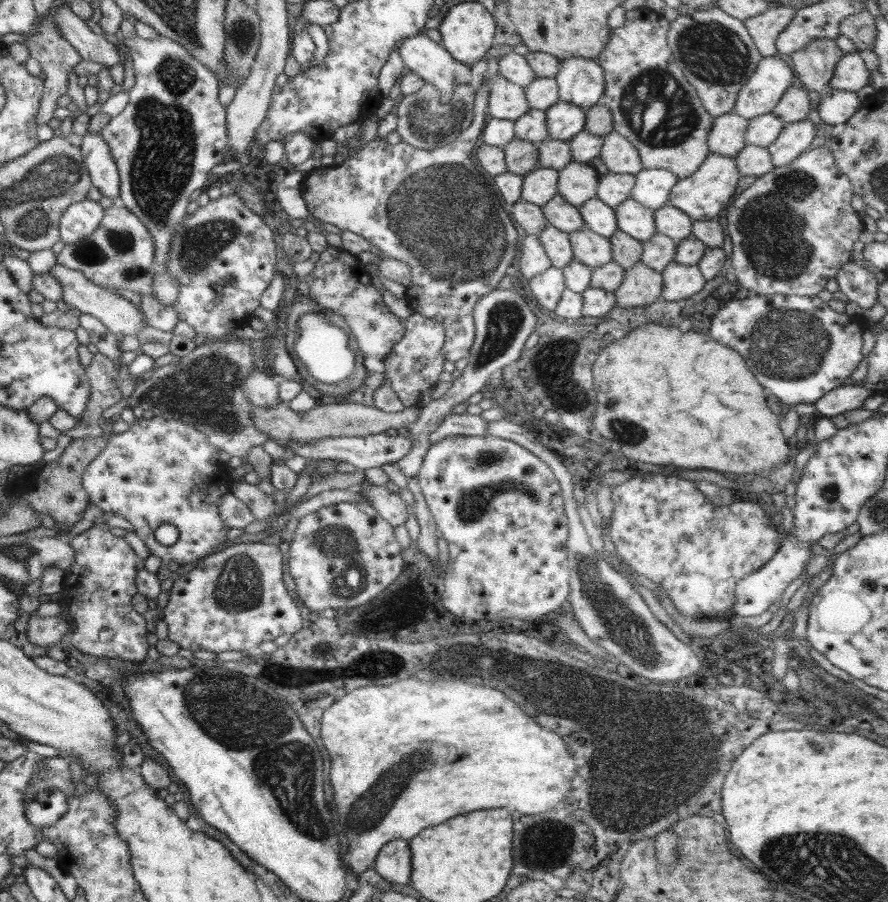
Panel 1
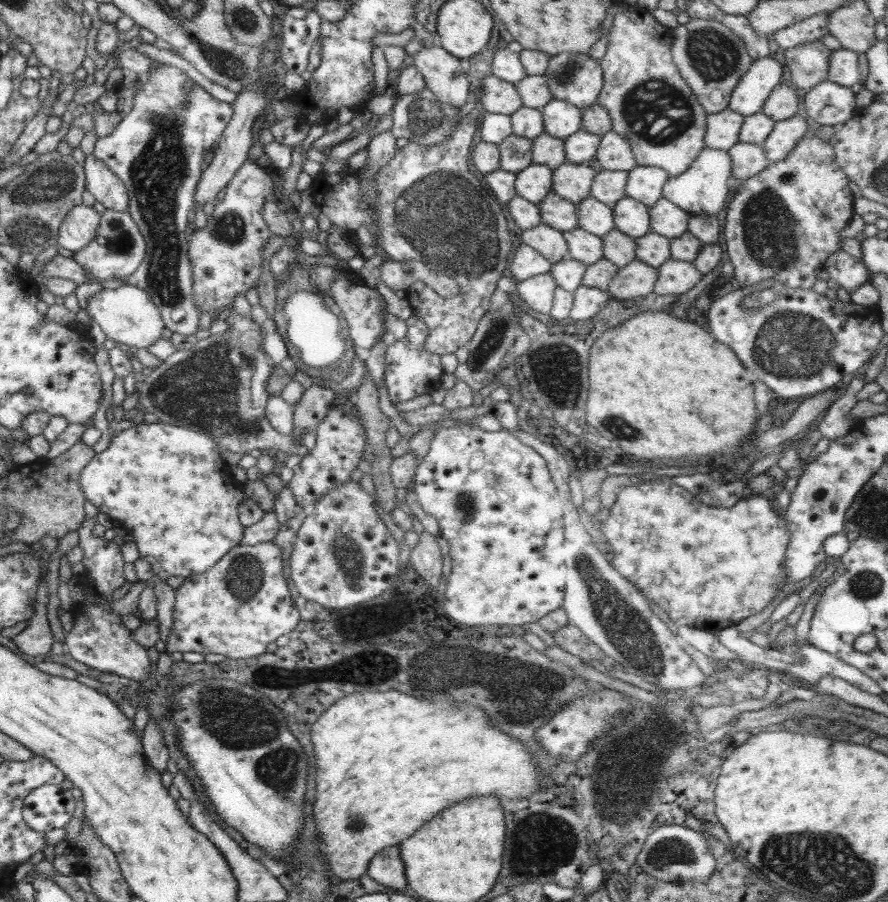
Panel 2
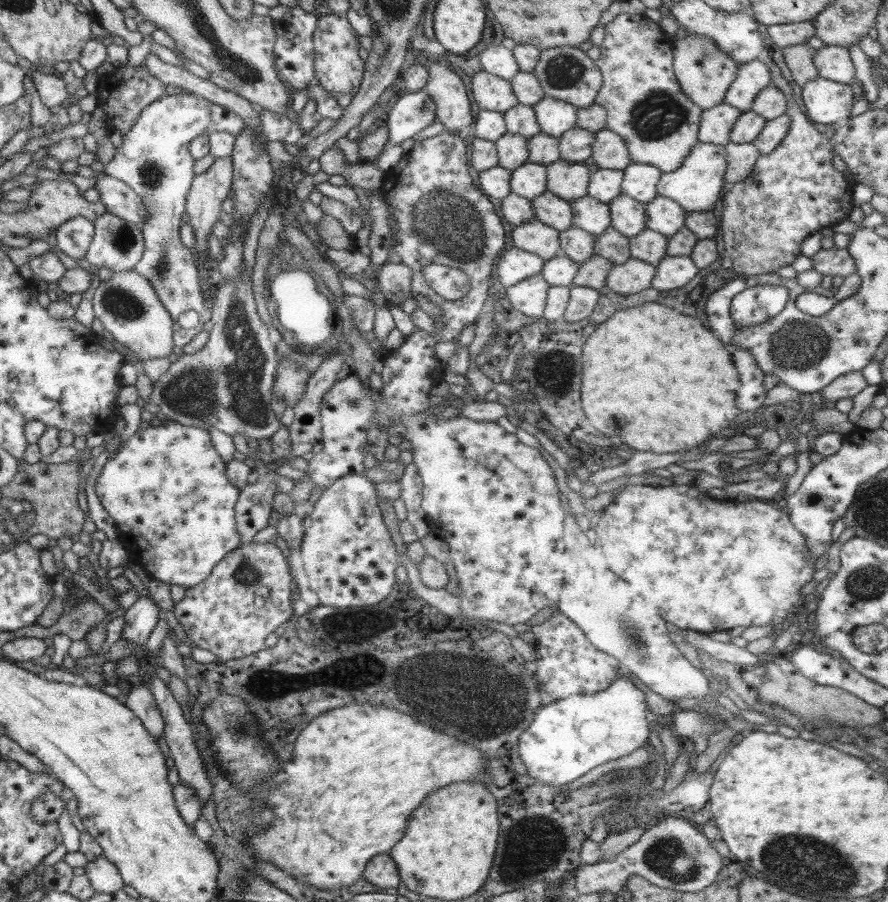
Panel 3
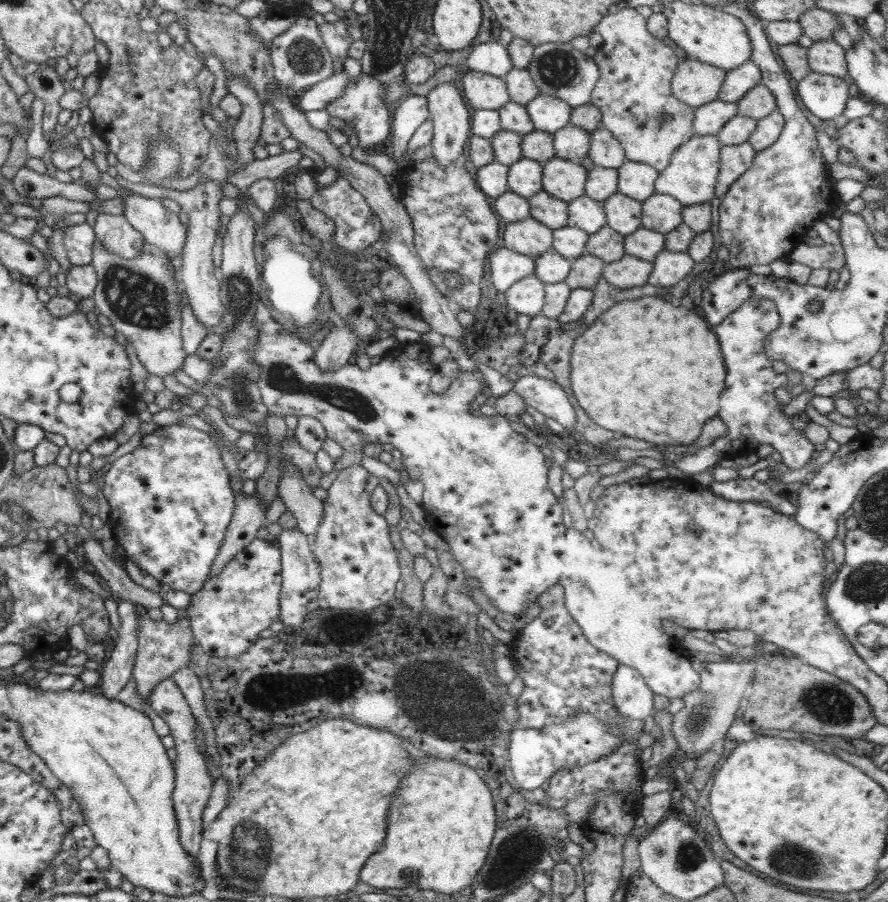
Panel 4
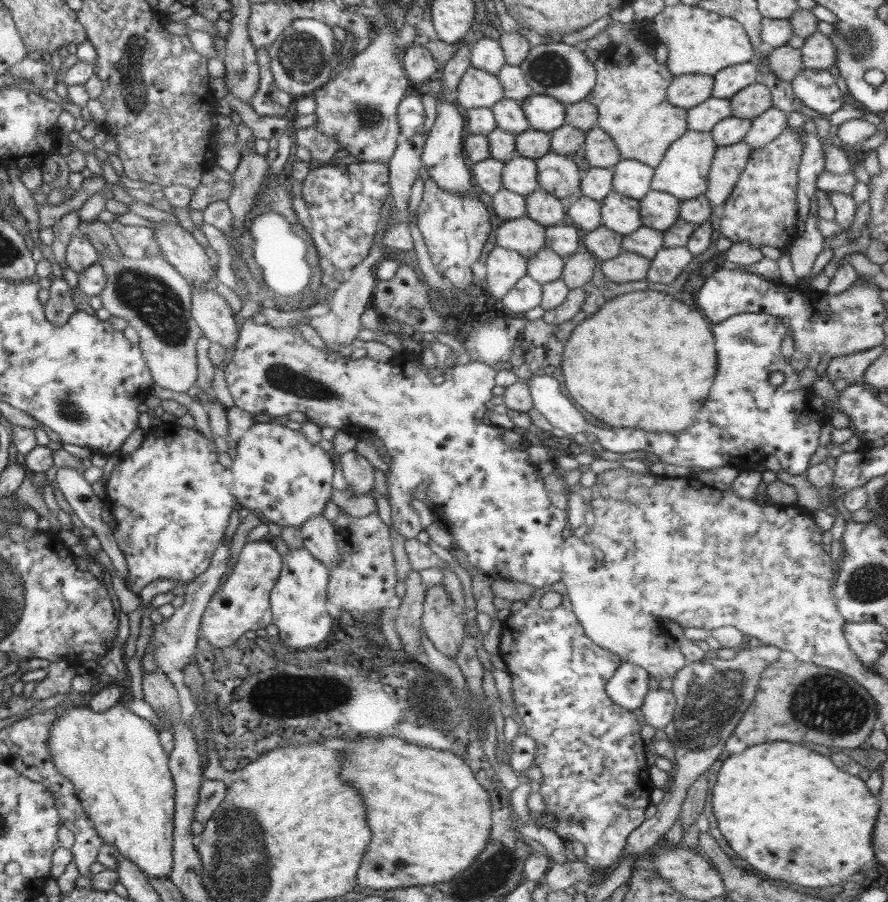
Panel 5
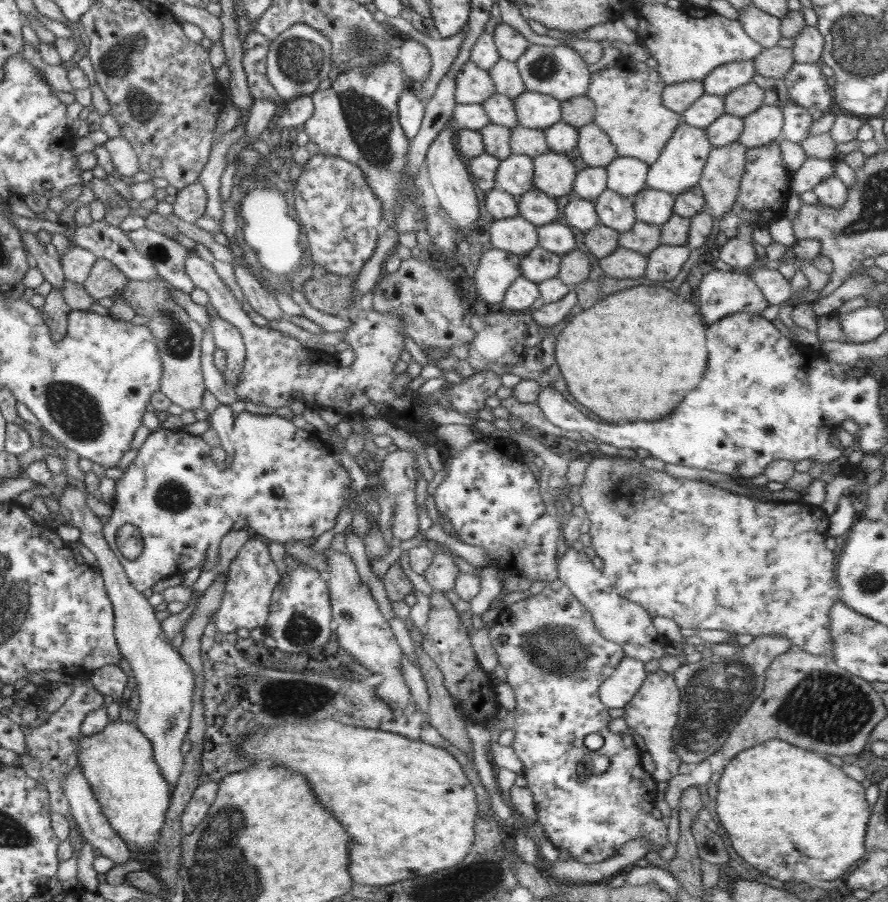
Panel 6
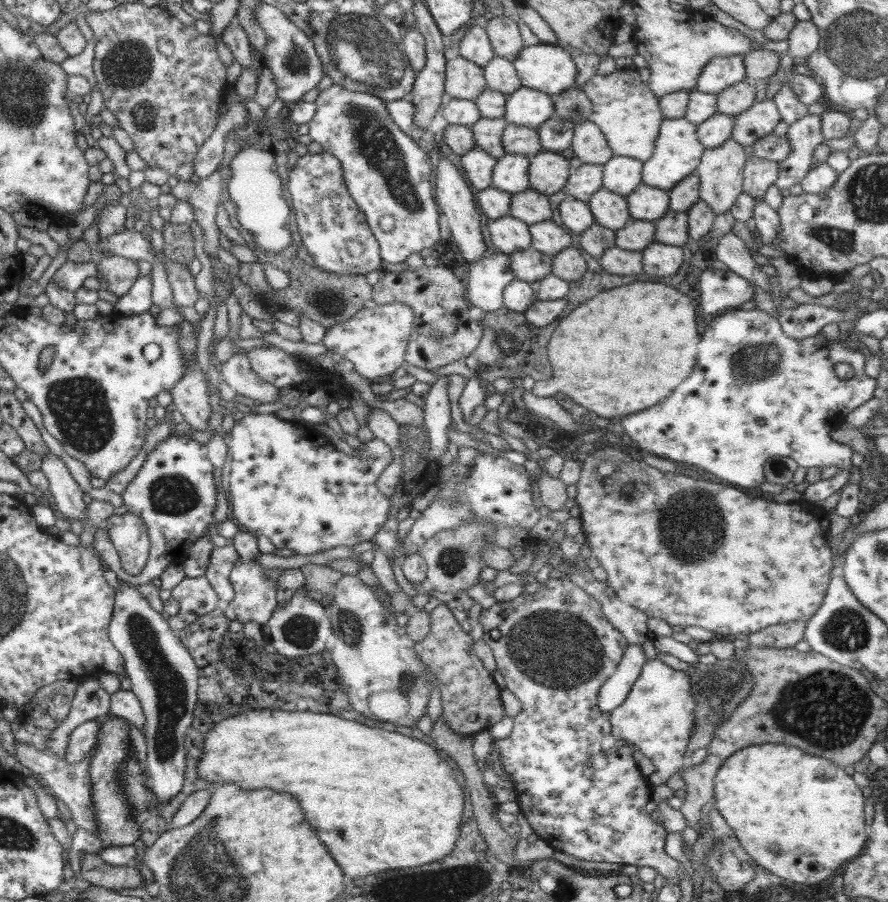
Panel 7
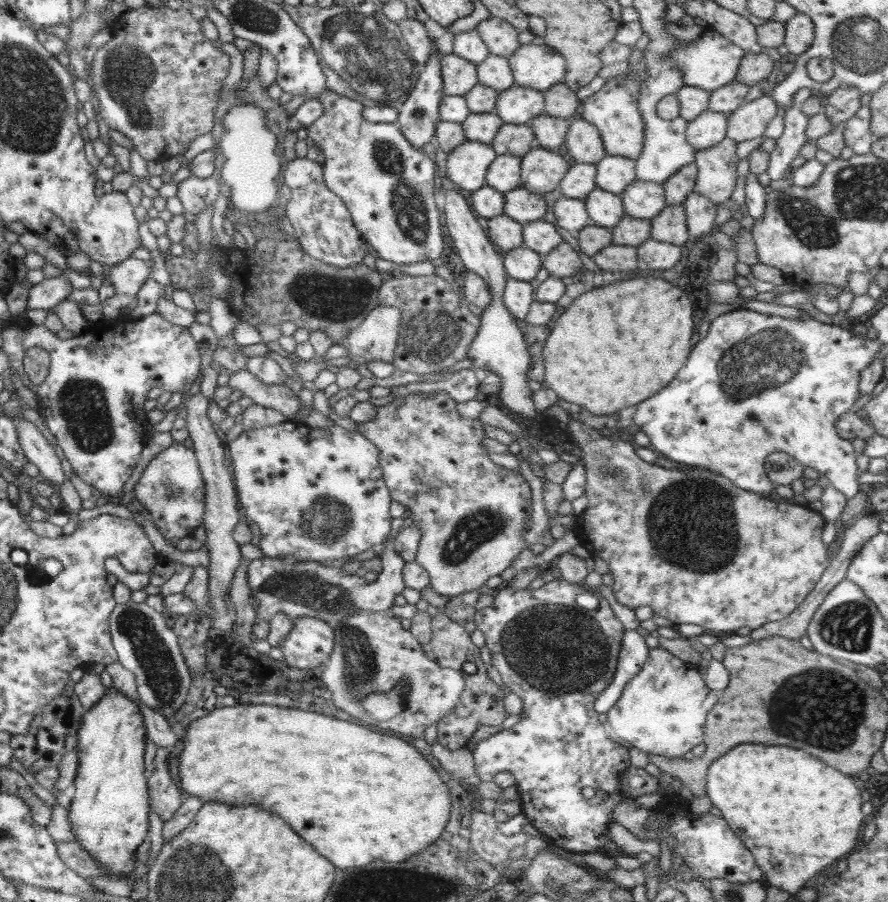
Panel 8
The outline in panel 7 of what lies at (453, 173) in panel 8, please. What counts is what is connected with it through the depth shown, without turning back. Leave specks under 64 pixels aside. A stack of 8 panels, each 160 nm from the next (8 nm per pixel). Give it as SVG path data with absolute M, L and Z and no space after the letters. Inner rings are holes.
M478 147L470 149L461 156L462 168L466 174L466 180L478 191L492 186L492 171L497 158L490 156L485 150Z

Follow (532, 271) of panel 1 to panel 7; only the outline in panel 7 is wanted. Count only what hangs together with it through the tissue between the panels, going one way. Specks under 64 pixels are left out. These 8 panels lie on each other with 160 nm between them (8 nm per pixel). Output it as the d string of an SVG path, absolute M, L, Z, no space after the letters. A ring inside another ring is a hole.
M500 252L486 255L469 266L467 300L483 312L494 312L503 307L505 286L514 279L514 273L510 268L510 256Z

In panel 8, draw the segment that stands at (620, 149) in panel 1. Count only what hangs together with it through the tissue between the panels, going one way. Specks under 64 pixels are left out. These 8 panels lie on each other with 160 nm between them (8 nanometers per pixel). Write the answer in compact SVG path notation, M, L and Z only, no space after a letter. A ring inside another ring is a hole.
M583 118L570 120L564 144L576 163L596 164L607 155L599 130Z

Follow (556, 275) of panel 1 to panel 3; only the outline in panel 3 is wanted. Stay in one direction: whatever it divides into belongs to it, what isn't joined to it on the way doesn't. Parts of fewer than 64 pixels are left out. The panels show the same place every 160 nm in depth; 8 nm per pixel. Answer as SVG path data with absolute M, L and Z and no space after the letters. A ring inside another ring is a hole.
M538 273L508 287L507 295L516 310L526 313L526 316L542 318L549 286Z

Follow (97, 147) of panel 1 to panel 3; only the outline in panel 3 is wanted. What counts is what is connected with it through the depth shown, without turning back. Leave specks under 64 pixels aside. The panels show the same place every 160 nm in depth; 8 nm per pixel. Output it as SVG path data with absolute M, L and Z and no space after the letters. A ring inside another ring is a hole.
M98 172L94 177L98 178L94 189L99 192L99 201L104 204L106 213L114 214L114 216L142 228L146 221L146 210L144 210L140 196L135 194L122 180L105 172Z

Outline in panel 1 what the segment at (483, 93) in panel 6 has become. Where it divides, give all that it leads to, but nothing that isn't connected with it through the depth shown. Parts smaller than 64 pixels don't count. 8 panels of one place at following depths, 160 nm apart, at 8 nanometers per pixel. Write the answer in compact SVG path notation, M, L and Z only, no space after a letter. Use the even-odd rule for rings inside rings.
M500 74L488 81L489 103L487 110L494 118L515 121L522 116L522 113L531 109L522 86L506 80Z

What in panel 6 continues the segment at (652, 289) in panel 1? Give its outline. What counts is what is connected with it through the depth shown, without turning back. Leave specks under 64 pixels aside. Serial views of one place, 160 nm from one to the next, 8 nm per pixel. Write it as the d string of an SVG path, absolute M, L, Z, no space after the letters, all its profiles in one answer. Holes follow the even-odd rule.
M618 247L612 254L600 259L600 268L615 279L640 278L645 276L647 256L628 248Z

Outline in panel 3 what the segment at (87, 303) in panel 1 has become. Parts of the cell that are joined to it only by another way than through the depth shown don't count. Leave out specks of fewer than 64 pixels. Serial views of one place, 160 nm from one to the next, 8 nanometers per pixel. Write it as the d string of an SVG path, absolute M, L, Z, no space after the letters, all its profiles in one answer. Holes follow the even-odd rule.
M134 270L113 272L108 281L96 281L91 301L99 328L110 332L122 346L132 350L139 360L166 358L173 353L172 317L146 277Z

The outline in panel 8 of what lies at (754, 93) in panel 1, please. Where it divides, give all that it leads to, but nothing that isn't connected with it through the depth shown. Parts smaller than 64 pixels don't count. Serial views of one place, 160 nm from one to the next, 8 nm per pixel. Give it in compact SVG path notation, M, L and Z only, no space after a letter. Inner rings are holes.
M707 26L698 38L682 43L674 49L667 56L667 60L673 62L682 71L684 85L712 92L715 88L720 88L735 80L741 58L744 55L745 52L740 46L736 46L717 30Z

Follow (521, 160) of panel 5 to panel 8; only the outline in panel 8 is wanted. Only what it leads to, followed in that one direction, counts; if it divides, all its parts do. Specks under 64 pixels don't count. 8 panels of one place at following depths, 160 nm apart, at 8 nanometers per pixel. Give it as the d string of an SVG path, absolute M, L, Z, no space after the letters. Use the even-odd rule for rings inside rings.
M497 155L488 167L486 185L503 194L510 192L521 186L521 170L521 157Z

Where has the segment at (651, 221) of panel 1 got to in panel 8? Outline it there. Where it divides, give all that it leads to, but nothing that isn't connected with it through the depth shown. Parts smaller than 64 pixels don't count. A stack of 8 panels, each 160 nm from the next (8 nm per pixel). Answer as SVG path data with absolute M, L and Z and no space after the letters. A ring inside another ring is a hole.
M596 188L583 201L593 225L611 230L625 216L618 195Z

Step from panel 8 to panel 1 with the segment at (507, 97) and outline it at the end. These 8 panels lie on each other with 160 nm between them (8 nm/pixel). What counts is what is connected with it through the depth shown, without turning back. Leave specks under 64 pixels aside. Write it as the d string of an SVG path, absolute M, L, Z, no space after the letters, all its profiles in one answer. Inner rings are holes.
M559 100L551 104L545 113L549 138L568 142L585 130L585 109L575 104Z

